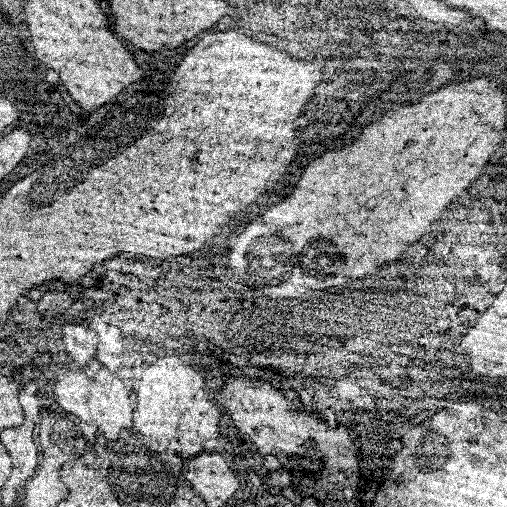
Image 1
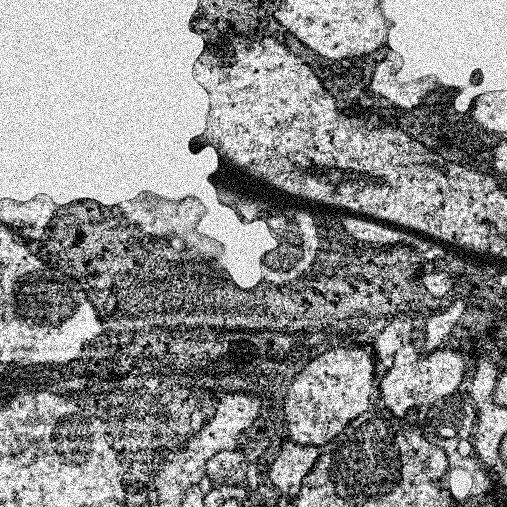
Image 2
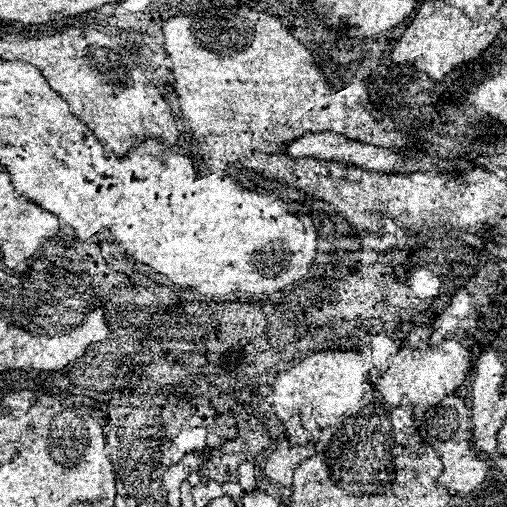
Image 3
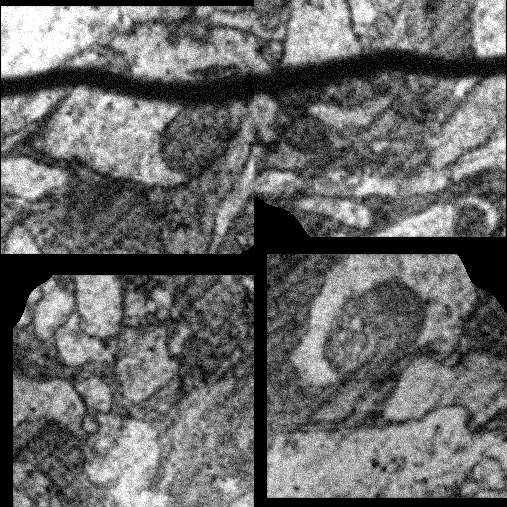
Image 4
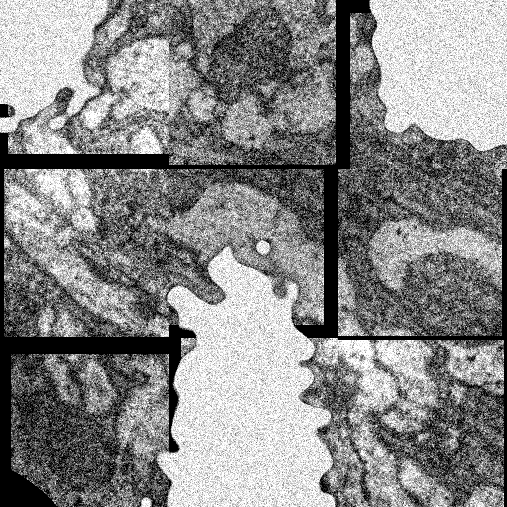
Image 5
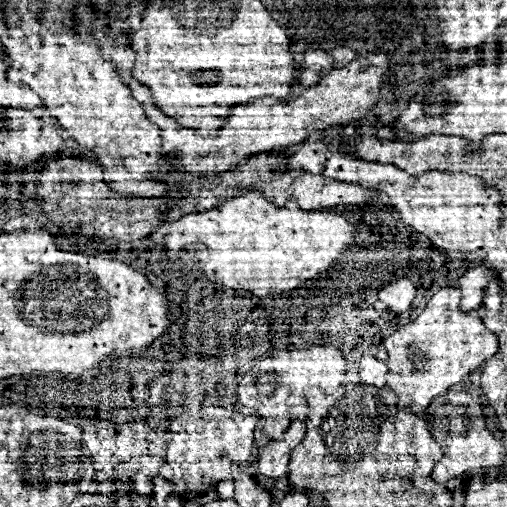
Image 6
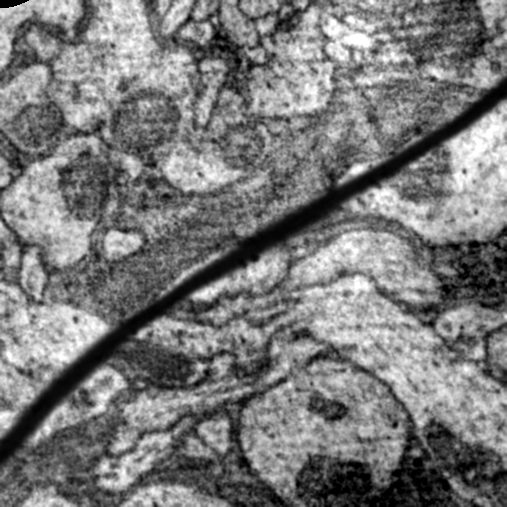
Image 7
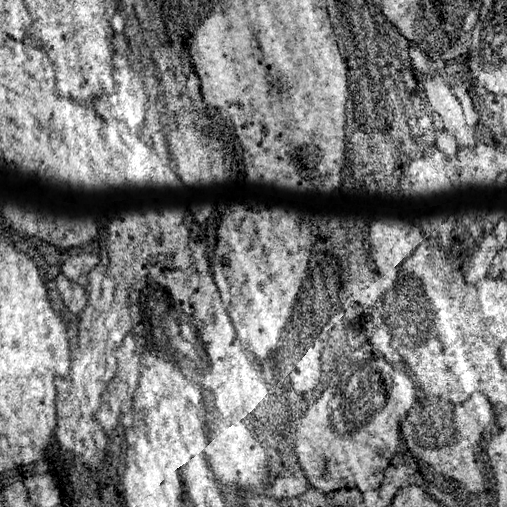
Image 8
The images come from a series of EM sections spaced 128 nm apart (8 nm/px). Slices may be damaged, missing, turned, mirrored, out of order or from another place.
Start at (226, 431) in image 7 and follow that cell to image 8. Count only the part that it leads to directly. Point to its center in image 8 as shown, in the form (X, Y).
(77, 267)

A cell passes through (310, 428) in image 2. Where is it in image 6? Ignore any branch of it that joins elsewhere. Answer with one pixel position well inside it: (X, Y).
(284, 378)

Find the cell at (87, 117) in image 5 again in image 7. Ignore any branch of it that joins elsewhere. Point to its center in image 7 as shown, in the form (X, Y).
(31, 278)

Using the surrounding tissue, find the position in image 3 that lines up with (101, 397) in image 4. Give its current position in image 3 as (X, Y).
(280, 453)

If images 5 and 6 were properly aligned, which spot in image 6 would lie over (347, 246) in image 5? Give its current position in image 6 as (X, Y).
(170, 293)

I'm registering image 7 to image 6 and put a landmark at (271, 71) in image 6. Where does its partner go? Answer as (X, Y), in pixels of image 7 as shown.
(244, 419)

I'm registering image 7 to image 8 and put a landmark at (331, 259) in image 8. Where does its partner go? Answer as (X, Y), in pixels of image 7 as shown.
(201, 234)

